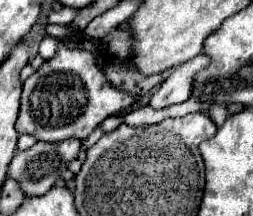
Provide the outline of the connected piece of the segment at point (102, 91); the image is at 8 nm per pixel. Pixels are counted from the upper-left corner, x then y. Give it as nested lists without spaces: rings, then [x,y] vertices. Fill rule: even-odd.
[[[58,46],[58,52],[52,60],[46,60],[26,82],[22,90],[20,114],[16,122],[18,134],[30,134],[42,142],[60,142],[66,138],[88,138],[88,134],[100,126],[102,120],[122,112],[124,108],[136,102],[136,96],[124,90],[110,86],[102,72],[104,54],[98,56]]]

